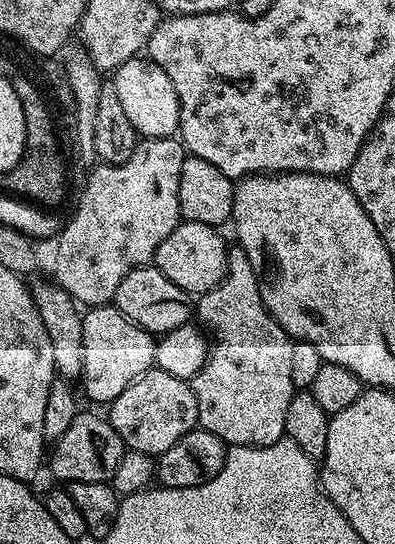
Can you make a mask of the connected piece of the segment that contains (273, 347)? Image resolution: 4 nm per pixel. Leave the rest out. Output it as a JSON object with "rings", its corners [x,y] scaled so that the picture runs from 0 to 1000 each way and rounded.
{"rings":[[[608,454],[580,460],[570,511],[542,531],[496,548],[494,583],[511,599],[539,597],[542,619],[514,675],[484,697],[499,743],[501,783],[534,792],[534,800],[544,800],[580,822],[684,818],[714,809],[727,778],[727,741],[737,741],[747,721],[737,697],[737,638],[744,625],[676,572],[656,535],[646,491],[635,491],[635,476],[625,476]]]}

